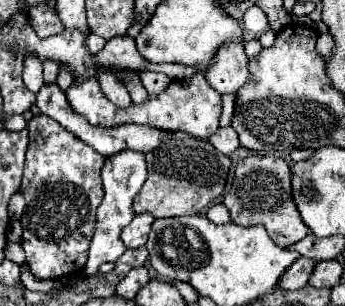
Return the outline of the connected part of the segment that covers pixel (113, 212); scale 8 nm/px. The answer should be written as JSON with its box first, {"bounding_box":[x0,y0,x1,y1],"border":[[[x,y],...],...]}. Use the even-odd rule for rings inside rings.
{"bounding_box":[84,149,148,275],"border":[[[124,149],[116,155],[106,157],[104,167],[102,167],[102,185],[104,185],[104,199],[98,205],[96,211],[96,229],[90,241],[90,255],[84,267],[86,275],[94,275],[98,273],[98,267],[106,261],[116,261],[124,251],[124,243],[120,241],[120,231],[132,221],[134,217],[134,209],[132,209],[132,199],[134,195],[138,195],[140,187],[144,185],[148,173],[146,173],[146,161],[144,161],[144,153],[140,151],[132,151],[132,149]]]}

